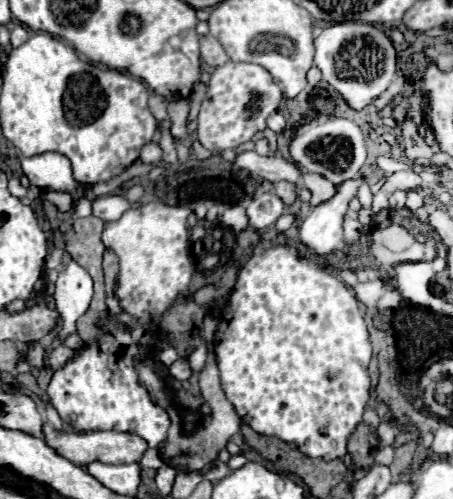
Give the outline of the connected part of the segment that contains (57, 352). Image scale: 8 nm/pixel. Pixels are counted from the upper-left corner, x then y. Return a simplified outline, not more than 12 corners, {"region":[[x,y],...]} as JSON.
{"region":[[64,346],[54,348],[48,354],[46,364],[52,370],[64,366],[72,358],[72,350]]}

